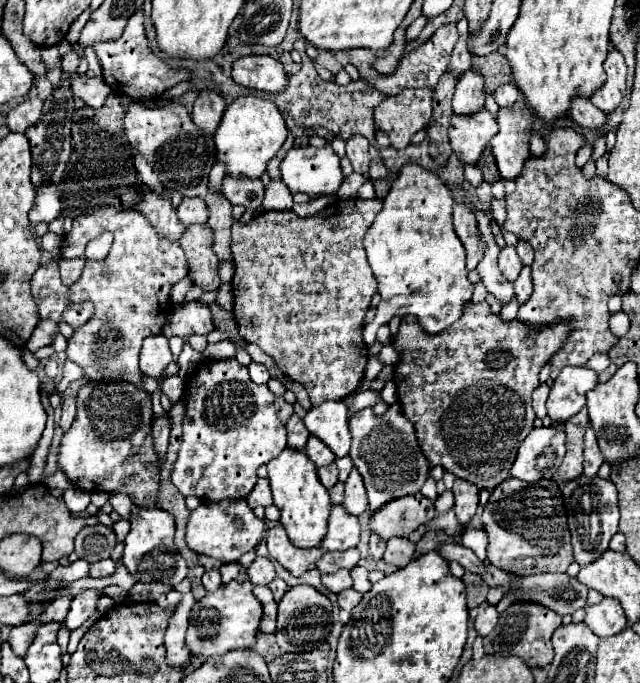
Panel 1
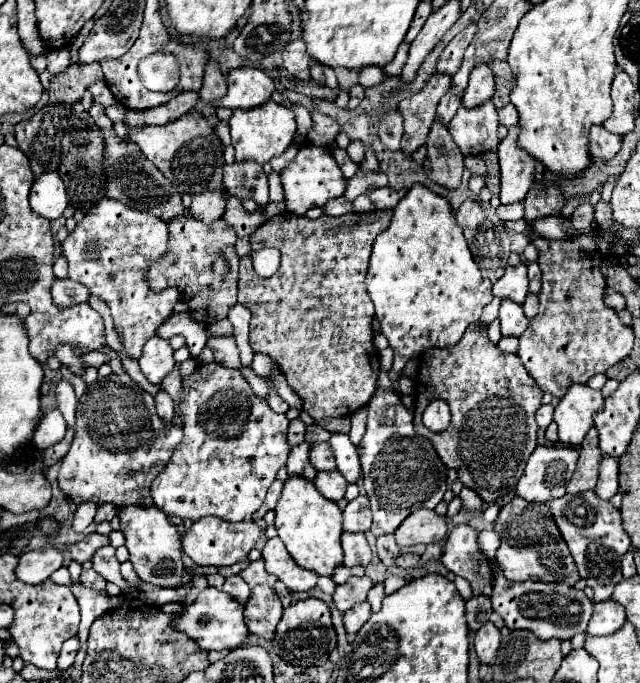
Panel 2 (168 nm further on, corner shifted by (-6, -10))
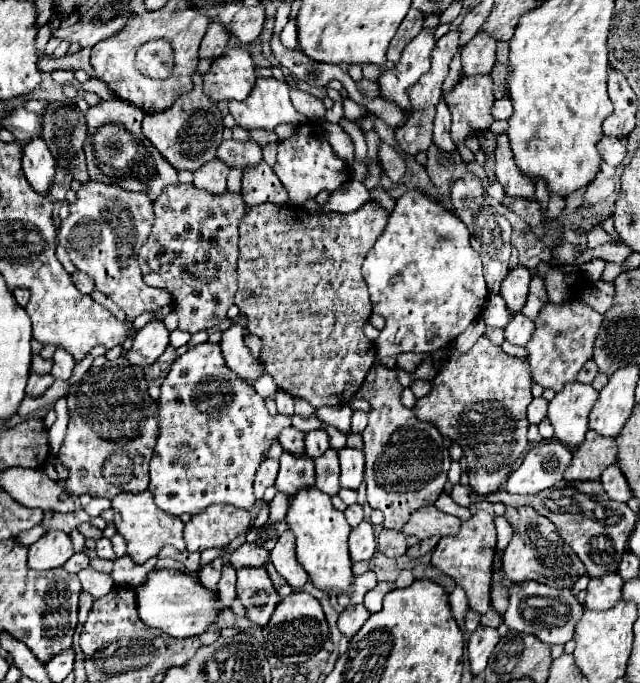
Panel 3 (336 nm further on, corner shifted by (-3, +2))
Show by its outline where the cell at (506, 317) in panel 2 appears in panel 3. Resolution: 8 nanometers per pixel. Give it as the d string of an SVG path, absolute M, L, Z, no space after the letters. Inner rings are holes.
M519 314L519 316L513 316L511 322L505 326L505 338L511 344L525 346L529 342L533 330L535 330L535 324L529 318L525 318L523 314Z

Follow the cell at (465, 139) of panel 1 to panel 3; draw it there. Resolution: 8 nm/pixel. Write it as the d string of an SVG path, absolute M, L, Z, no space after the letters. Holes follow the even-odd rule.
M463 76L459 84L443 94L451 110L451 138L455 144L463 142L467 136L487 130L495 118L491 116L493 82L491 76Z

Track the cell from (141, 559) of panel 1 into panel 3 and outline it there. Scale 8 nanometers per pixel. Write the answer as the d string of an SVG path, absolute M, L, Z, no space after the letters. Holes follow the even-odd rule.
M149 490L141 494L119 494L113 498L113 524L117 532L125 538L127 542L127 554L133 558L135 564L143 564L149 558L157 556L163 546L173 546L177 550L185 550L185 540L183 540L183 522L163 510L159 510L153 502L153 496Z

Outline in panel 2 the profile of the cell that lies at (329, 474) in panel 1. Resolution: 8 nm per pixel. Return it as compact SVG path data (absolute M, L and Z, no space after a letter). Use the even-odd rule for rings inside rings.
M330 470L330 472L318 472L316 480L314 480L314 486L318 488L318 492L332 500L332 502L338 502L344 498L344 492L346 492L346 480L344 476L338 472L338 470Z

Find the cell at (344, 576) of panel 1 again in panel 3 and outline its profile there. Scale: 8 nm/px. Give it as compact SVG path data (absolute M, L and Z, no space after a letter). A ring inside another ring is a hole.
M371 570L361 574L361 576L353 576L351 592L347 592L347 596L337 596L339 606L349 606L349 604L363 602L365 592L369 592L375 584L377 584L377 578L375 578L375 572L371 572Z

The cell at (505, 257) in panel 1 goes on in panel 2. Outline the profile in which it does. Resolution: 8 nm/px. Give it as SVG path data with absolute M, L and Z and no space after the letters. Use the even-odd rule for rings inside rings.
M526 264L508 266L504 276L494 284L492 294L498 298L508 298L516 304L524 304L528 294L528 276L526 276Z

